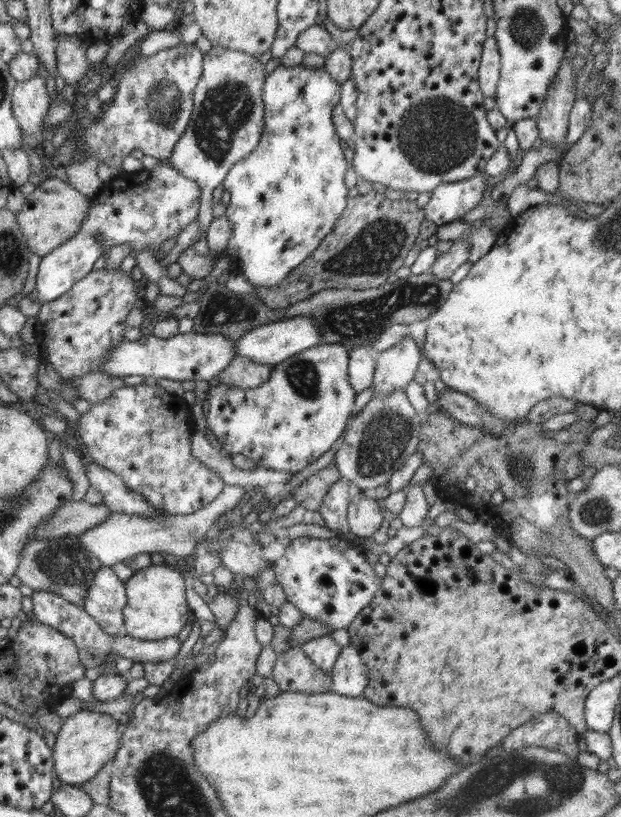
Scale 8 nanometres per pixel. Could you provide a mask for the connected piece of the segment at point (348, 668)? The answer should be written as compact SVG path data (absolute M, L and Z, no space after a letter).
M348 645L341 649L331 672L331 688L336 694L362 697L368 684L368 669L359 650Z

